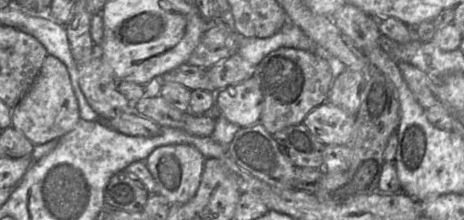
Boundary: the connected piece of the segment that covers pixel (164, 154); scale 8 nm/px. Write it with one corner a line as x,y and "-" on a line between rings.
172,144
154,149
145,160
145,164
157,183
157,194
162,195
170,204
174,204
186,203
195,196
200,185
205,159
192,145

